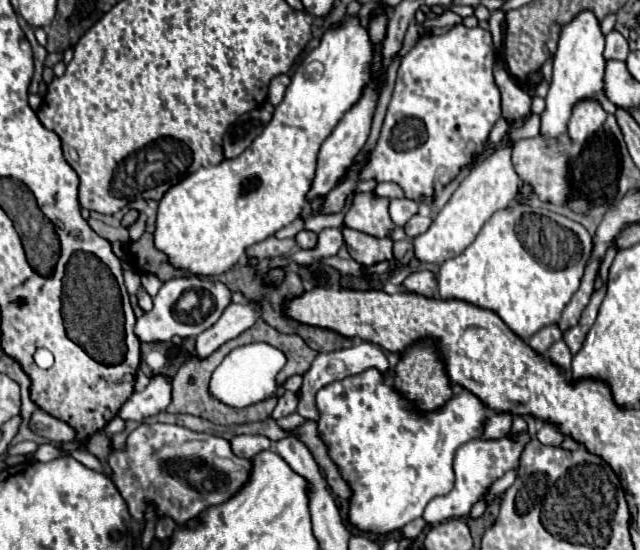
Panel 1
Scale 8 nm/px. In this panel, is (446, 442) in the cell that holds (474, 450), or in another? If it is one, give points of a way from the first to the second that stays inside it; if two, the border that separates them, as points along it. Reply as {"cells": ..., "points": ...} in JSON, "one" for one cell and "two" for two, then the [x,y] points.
{"cells":"two","points":[[422,517],[426,506],[434,498],[444,496],[444,494],[452,490],[455,482],[453,463],[456,450],[462,444],[480,437]]}

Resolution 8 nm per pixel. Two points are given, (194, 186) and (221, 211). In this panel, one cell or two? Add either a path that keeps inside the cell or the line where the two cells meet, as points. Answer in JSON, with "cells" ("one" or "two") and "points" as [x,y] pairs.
{"cells":"one","points":[[210,188]]}

